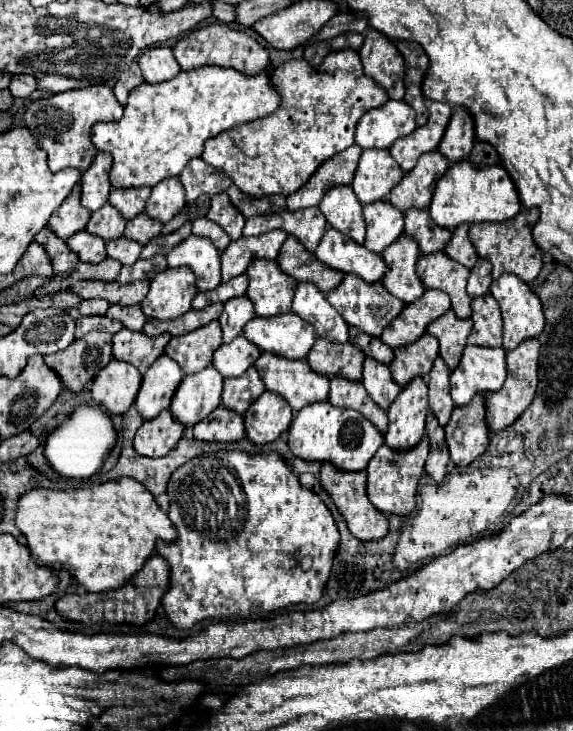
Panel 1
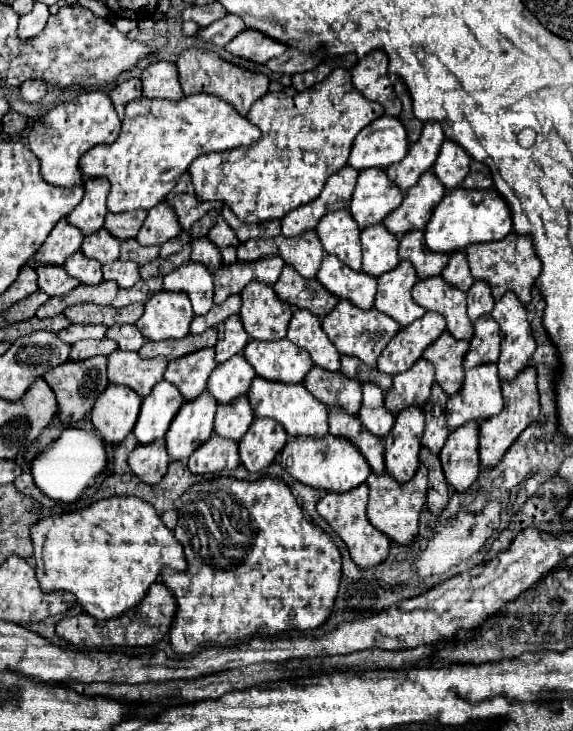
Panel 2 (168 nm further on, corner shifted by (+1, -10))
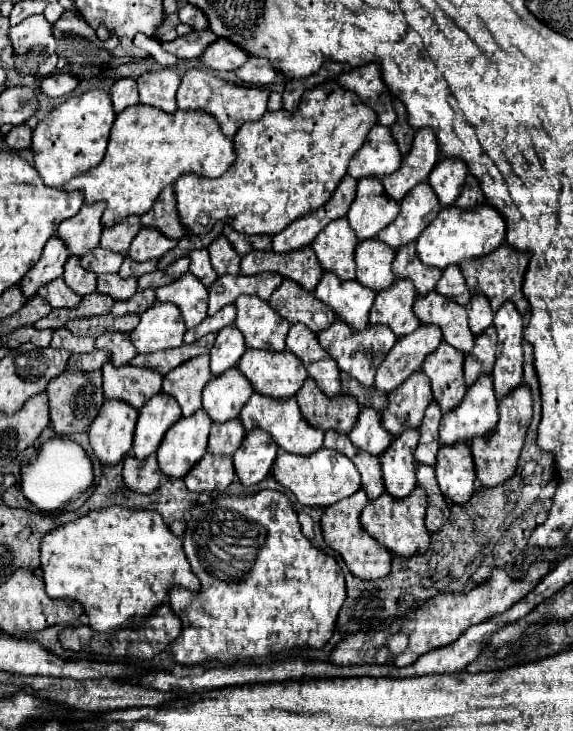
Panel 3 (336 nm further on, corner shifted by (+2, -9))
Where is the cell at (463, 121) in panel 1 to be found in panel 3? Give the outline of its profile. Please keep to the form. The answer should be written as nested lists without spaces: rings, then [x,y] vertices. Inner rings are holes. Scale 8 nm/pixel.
[[[441,157],[433,167],[433,171],[429,173],[427,181],[433,187],[439,203],[447,207],[447,205],[453,205],[455,199],[459,197],[465,177],[467,177],[467,167],[461,159]]]

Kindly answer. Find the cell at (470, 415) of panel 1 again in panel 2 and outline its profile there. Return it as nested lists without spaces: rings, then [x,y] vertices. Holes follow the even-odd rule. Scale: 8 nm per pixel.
[[[478,424],[456,428],[438,454],[446,482],[454,490],[464,490],[474,484],[480,474],[478,458]]]

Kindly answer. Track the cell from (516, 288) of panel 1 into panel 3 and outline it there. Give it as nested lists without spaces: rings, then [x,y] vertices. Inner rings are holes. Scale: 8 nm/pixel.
[[[505,301],[495,313],[499,335],[499,353],[493,368],[493,385],[497,399],[523,383],[523,317],[511,301]]]

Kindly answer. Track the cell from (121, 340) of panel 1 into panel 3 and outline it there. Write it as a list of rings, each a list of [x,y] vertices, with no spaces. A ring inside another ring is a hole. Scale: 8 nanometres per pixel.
[[[107,361],[101,369],[105,397],[127,401],[135,409],[141,409],[155,393],[161,391],[163,375],[157,373],[157,369],[133,367],[129,363],[115,367],[111,361]]]

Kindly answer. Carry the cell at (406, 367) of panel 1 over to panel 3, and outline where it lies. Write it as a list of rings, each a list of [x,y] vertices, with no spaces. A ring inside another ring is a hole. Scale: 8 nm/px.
[[[415,371],[397,391],[391,391],[389,403],[381,413],[381,423],[391,435],[399,435],[409,427],[419,427],[427,405],[433,401],[429,379],[423,371]]]

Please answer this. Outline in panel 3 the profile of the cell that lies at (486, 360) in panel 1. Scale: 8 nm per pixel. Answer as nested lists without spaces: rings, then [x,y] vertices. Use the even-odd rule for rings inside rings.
[[[481,375],[467,393],[459,407],[445,413],[439,427],[439,439],[445,445],[457,441],[471,441],[477,435],[489,433],[499,419],[497,397],[493,391],[491,375]]]

